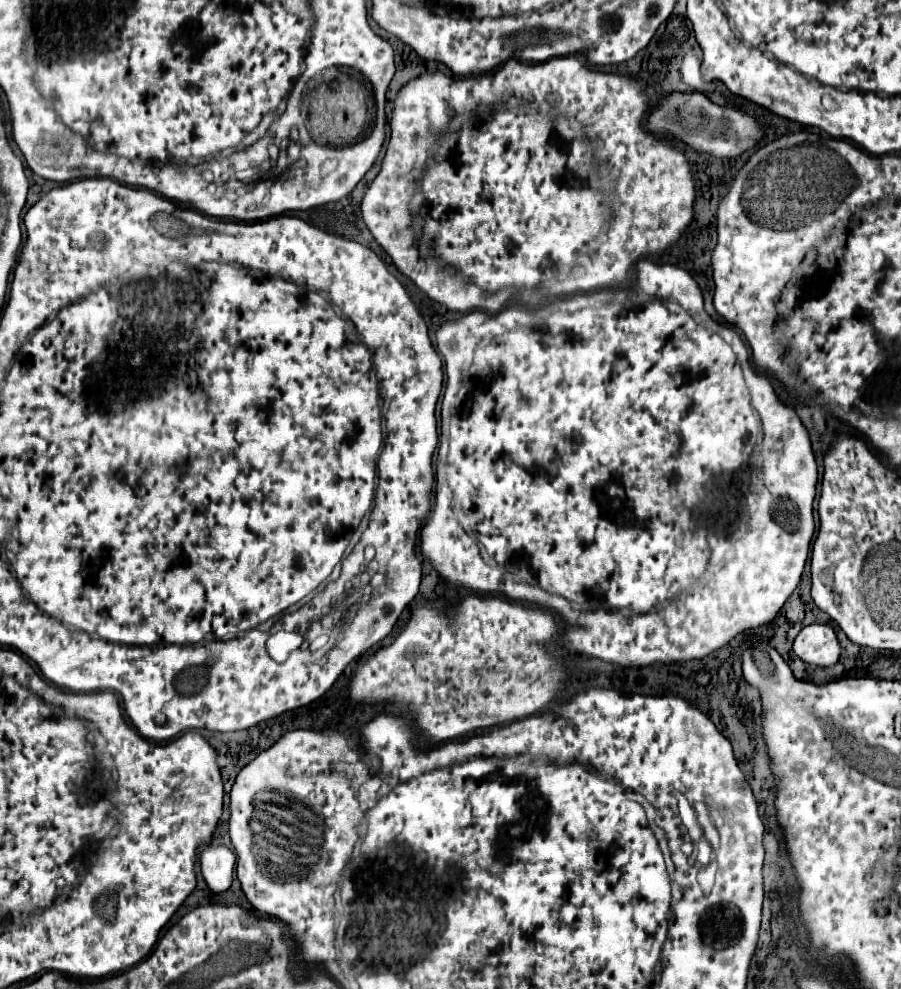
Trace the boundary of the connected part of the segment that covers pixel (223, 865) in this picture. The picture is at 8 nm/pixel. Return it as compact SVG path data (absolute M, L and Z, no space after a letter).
M208 843L200 851L202 877L206 879L208 887L214 893L222 893L230 887L232 873L234 873L234 863L236 863L234 851L224 847L224 845Z

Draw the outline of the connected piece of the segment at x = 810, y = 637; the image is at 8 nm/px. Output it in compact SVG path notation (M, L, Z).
M806 625L794 639L794 653L812 665L834 665L840 657L840 645L830 625Z

